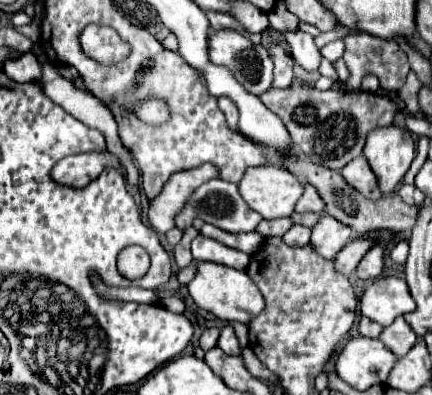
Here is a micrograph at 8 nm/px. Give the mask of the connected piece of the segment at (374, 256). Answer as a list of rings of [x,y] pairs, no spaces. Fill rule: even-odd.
[[[372,246],[364,254],[362,262],[356,268],[358,278],[362,278],[362,280],[374,280],[374,278],[378,278],[382,274],[382,266],[384,266],[384,262],[382,262],[380,256],[384,256],[384,250],[380,252],[380,246]]]

